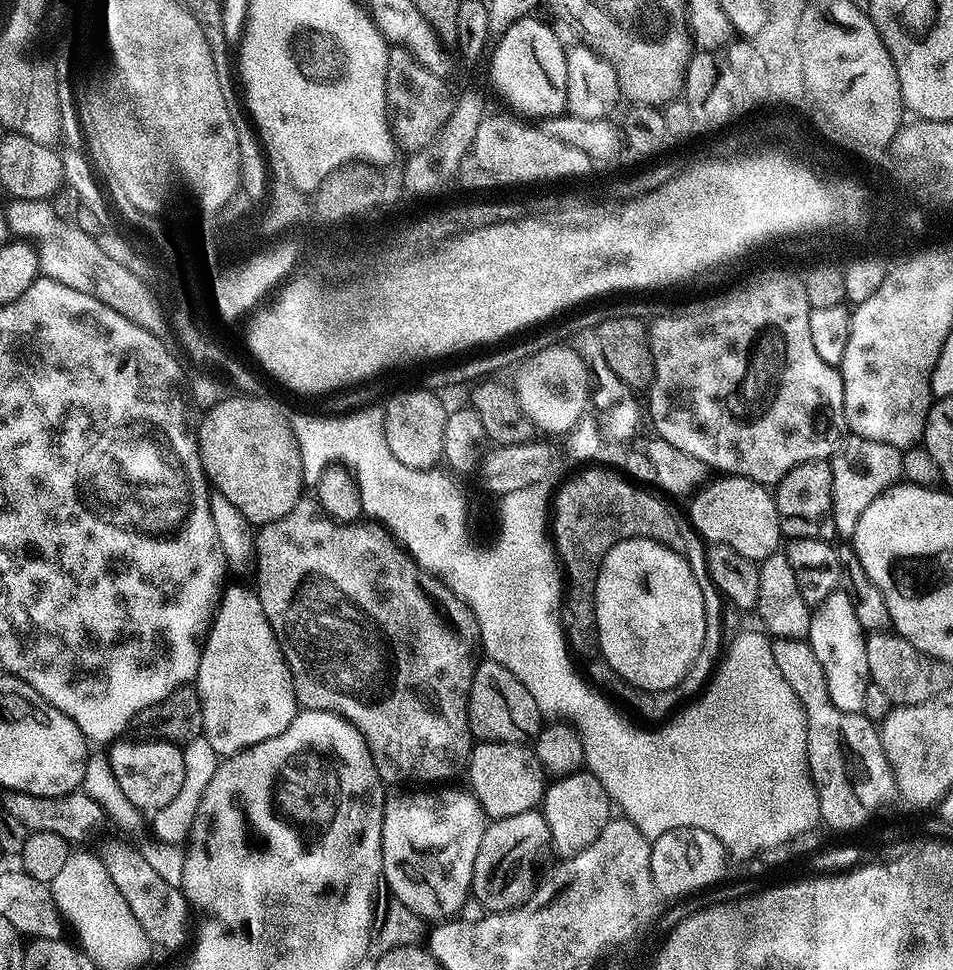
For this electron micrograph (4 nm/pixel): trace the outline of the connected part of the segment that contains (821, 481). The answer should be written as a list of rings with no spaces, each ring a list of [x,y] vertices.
[[[811,460],[794,466],[774,486],[780,530],[785,537],[801,540],[814,538],[829,542],[837,539],[832,513],[832,466],[828,460]]]

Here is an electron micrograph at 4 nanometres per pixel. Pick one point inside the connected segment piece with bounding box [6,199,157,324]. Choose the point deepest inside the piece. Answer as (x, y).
(69, 257)

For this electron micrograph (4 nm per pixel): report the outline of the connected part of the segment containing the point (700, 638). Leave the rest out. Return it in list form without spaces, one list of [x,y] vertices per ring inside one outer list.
[[[630,538],[618,542],[606,554],[596,583],[596,642],[599,655],[621,676],[625,685],[647,692],[670,690],[686,678],[694,658],[706,638],[706,614],[702,590],[694,582],[694,574],[687,560],[679,552],[659,544],[656,540]]]

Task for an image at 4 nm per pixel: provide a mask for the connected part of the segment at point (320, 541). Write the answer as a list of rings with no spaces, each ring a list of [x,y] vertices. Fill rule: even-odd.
[[[301,498],[291,510],[282,518],[278,518],[274,522],[263,525],[256,532],[256,559],[254,561],[254,577],[256,576],[256,584],[254,583],[254,591],[256,597],[262,602],[262,610],[266,610],[266,618],[270,622],[270,626],[274,630],[274,634],[278,638],[280,643],[280,649],[284,655],[285,662],[288,663],[288,669],[292,675],[292,681],[294,682],[294,694],[296,695],[296,703],[301,709],[309,712],[333,712],[335,716],[341,716],[346,722],[350,722],[358,730],[358,734],[362,734],[362,738],[366,742],[366,746],[370,750],[370,754],[374,758],[374,766],[378,770],[380,779],[384,781],[388,786],[404,786],[407,780],[421,780],[421,785],[428,786],[433,782],[448,782],[451,776],[456,776],[465,771],[468,767],[468,760],[472,757],[472,750],[474,747],[474,737],[470,730],[470,722],[468,721],[468,695],[470,694],[470,686],[472,685],[472,670],[478,660],[478,653],[481,651],[482,645],[480,642],[480,631],[476,625],[476,619],[474,614],[468,605],[464,603],[460,597],[455,596],[451,587],[445,584],[440,577],[435,575],[429,575],[427,577],[428,584],[424,581],[426,578],[426,572],[415,559],[409,557],[407,551],[394,539],[392,532],[380,522],[341,522],[333,520],[331,516],[326,515],[324,509],[316,503],[312,498]]]

